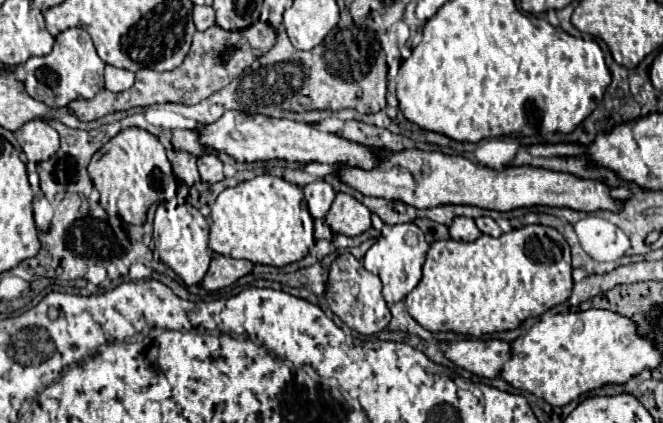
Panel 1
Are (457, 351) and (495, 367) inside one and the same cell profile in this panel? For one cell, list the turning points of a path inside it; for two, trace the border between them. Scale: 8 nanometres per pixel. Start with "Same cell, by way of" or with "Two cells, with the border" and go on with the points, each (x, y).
Same cell, by way of (472, 347), (495, 363)

